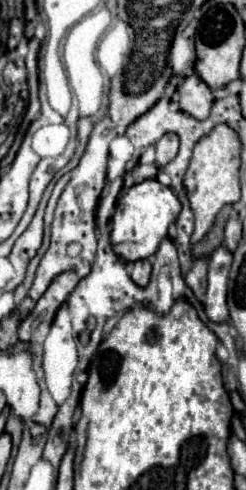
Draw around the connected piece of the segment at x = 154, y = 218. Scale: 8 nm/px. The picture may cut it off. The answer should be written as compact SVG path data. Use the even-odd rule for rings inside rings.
M157 178L143 180L135 186L131 186L119 200L115 214L113 214L113 224L111 224L111 244L119 256L127 262L143 260L155 254L159 242L167 236L169 224L179 216L181 212L181 202L173 194L171 188L163 186Z

